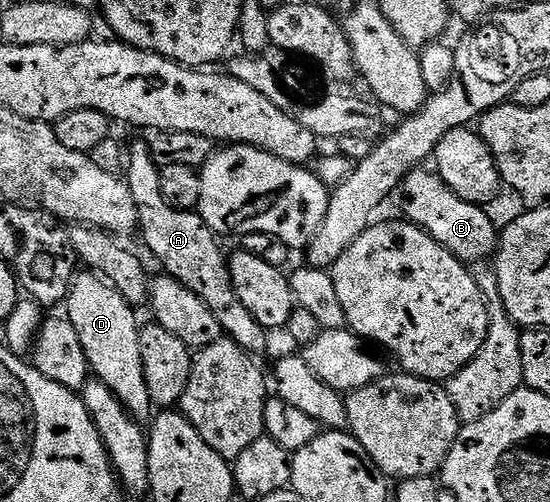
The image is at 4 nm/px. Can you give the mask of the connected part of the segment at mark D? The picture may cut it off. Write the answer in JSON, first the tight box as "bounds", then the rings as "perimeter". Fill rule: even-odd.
{"bounds":[64,271,152,420],"perimeter":[[[92,271],[82,272],[75,276],[70,285],[70,294],[64,300],[64,314],[72,321],[72,325],[76,325],[76,334],[80,336],[80,345],[84,345],[84,353],[86,360],[90,363],[93,378],[108,385],[108,389],[116,393],[116,397],[135,419],[149,420],[152,415],[152,404],[148,385],[144,381],[144,361],[140,357],[140,320],[138,321],[134,316],[137,315],[135,308],[130,306],[130,303],[115,289],[113,284],[104,280],[99,274]]]}

